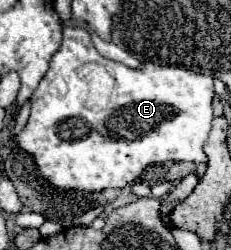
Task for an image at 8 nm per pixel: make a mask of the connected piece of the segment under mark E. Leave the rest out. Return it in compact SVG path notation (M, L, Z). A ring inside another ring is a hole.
M66 27L64 29L64 41L60 51L52 57L50 61L50 69L44 75L44 79L40 81L38 89L34 91L32 99L30 99L30 119L26 123L26 127L22 129L22 133L16 135L16 145L26 151L28 155L32 155L36 167L38 167L38 177L44 179L44 183L52 185L54 189L60 191L84 191L84 193L100 193L108 187L126 187L128 183L134 183L142 171L148 165L154 163L164 163L164 161L192 161L192 163L206 163L204 157L204 141L210 133L210 125L212 125L212 97L214 97L214 85L212 85L212 77L208 75L198 75L180 67L158 67L152 63L144 63L142 69L128 69L116 61L108 61L106 57L102 57L96 47L90 41L90 33L82 27Z

